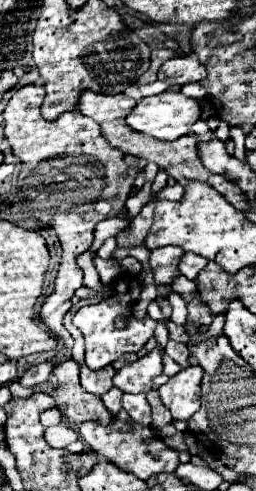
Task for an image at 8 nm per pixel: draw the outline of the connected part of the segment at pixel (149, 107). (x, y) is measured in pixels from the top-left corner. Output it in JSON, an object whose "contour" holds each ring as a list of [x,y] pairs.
{"contour":[[[161,92],[139,100],[125,122],[147,136],[175,140],[187,134],[199,116],[201,108],[197,100],[187,98],[181,92]]]}

